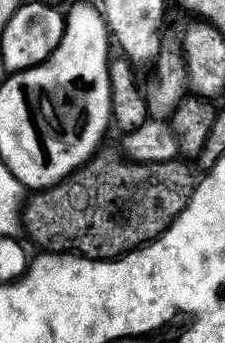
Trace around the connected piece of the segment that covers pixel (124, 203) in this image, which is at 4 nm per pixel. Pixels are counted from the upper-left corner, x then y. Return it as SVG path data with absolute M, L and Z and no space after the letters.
M102 150L95 155L94 159L87 164L83 164L69 180L62 181L61 184L55 184L53 188L38 190L33 193L34 196L25 201L24 211L21 213L20 220L24 225L24 232L30 235L30 240L34 244L39 244L39 249L49 250L54 254L70 254L74 253L85 256L88 260L119 260L120 257L128 255L130 252L136 252L139 248L144 248L148 244L153 244L155 240L161 238L166 231L170 229L176 222L176 218L180 218L180 214L184 214L184 210L188 206L188 202L192 198L196 187L196 172L193 167L190 168L181 159L170 160L167 164L140 164L131 162L129 159L121 158L114 152L106 152Z

